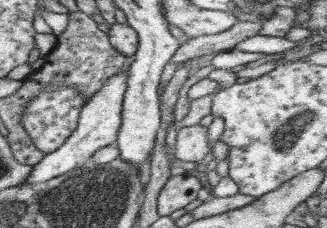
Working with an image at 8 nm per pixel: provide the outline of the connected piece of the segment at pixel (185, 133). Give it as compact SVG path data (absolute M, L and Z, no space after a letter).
M200 124L180 128L176 132L174 157L184 161L197 162L211 151L208 147L208 130Z

